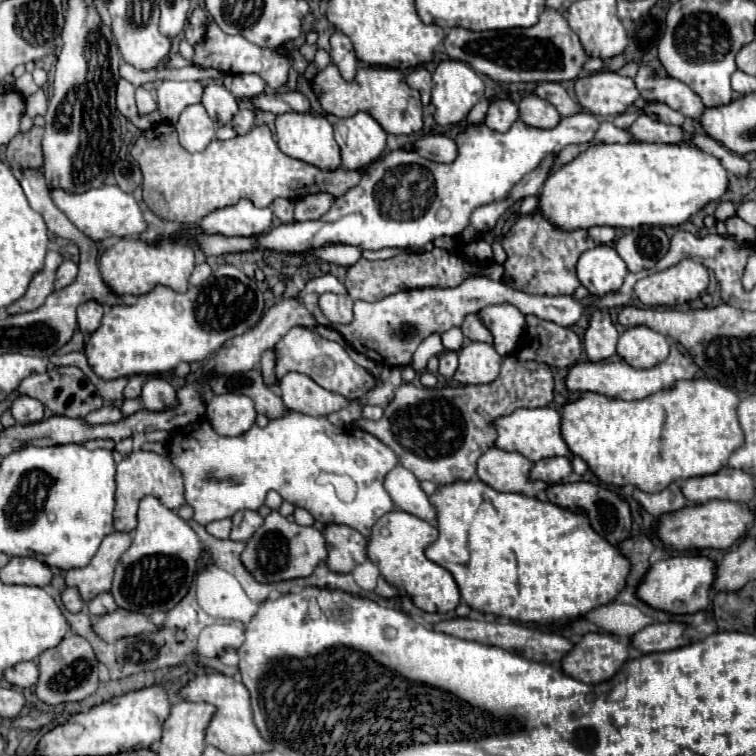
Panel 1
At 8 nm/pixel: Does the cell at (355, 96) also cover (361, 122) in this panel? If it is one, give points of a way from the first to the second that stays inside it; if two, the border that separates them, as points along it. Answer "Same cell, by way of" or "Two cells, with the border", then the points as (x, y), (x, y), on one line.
Two cells, with the border (326, 115), (345, 119), (354, 116), (357, 112), (367, 112), (367, 114), (375, 117), (375, 120), (382, 125), (383, 130), (388, 134)

